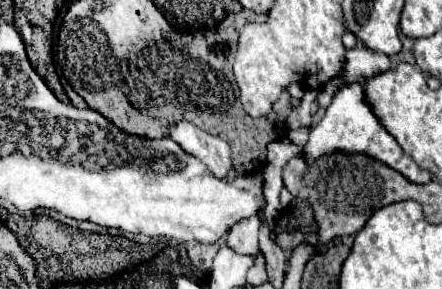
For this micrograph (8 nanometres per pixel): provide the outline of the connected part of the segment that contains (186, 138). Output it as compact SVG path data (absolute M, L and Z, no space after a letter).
M181 120L175 126L171 126L171 138L179 146L183 146L183 150L197 156L203 164L207 164L207 168L217 178L225 178L229 174L231 170L231 146L227 144L229 140L211 136L187 120Z

